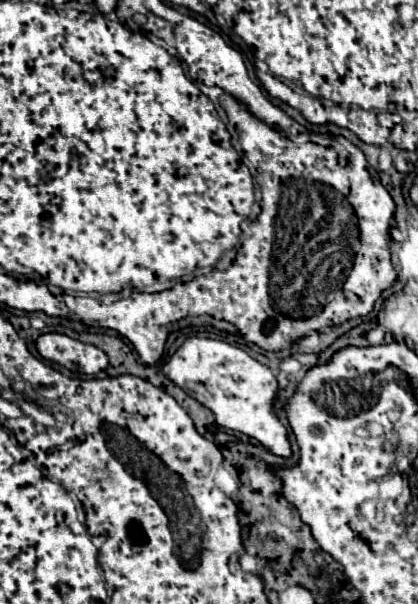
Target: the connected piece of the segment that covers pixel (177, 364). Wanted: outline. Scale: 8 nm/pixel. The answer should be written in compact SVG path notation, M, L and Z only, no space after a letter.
M190 337L164 365L164 373L176 385L186 389L186 393L196 397L202 405L212 409L218 425L240 431L244 435L252 435L274 455L288 457L292 453L286 437L286 427L272 413L278 381L266 365L252 359L246 351L221 339Z

